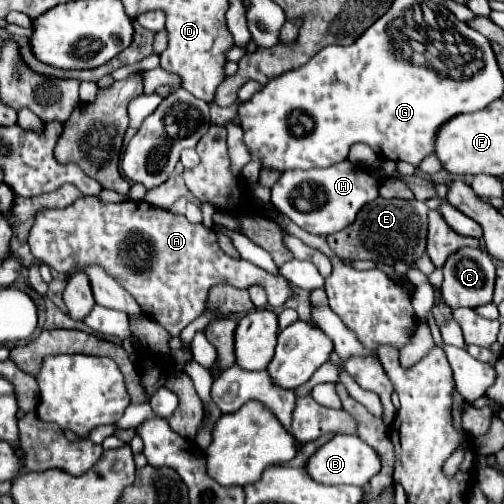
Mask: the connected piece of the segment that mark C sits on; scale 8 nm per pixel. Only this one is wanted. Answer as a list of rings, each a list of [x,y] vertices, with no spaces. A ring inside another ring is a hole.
[[[464,247],[456,251],[454,255],[448,257],[444,265],[444,283],[442,283],[442,293],[444,301],[456,309],[456,307],[478,307],[484,303],[492,301],[494,293],[494,277],[496,277],[496,265],[490,259],[490,255],[484,249],[470,249]]]

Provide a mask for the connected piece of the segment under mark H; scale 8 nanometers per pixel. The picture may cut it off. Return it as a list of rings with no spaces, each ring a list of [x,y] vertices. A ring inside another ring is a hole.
[[[348,159],[326,169],[292,169],[280,175],[272,187],[272,205],[286,213],[298,227],[314,235],[332,235],[346,229],[358,215],[358,211],[374,201],[380,193],[380,179],[362,165],[354,165]],[[310,191],[310,197],[306,197]]]

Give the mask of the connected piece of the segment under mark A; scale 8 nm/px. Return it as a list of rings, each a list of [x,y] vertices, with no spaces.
[[[98,197],[76,199],[70,207],[38,211],[34,225],[30,229],[28,245],[32,255],[56,269],[58,273],[70,275],[74,269],[84,269],[90,265],[102,267],[110,277],[114,277],[122,287],[138,301],[144,315],[160,323],[172,337],[178,337],[180,331],[190,325],[196,317],[202,315],[208,289],[218,283],[228,283],[238,289],[246,289],[254,283],[260,283],[268,293],[268,305],[272,309],[282,307],[290,297],[290,283],[278,275],[270,275],[264,269],[252,265],[244,259],[232,259],[218,247],[218,237],[214,229],[204,227],[204,223],[190,223],[184,215],[176,215],[168,209],[148,205],[144,201],[124,201],[124,203],[104,203]]]

